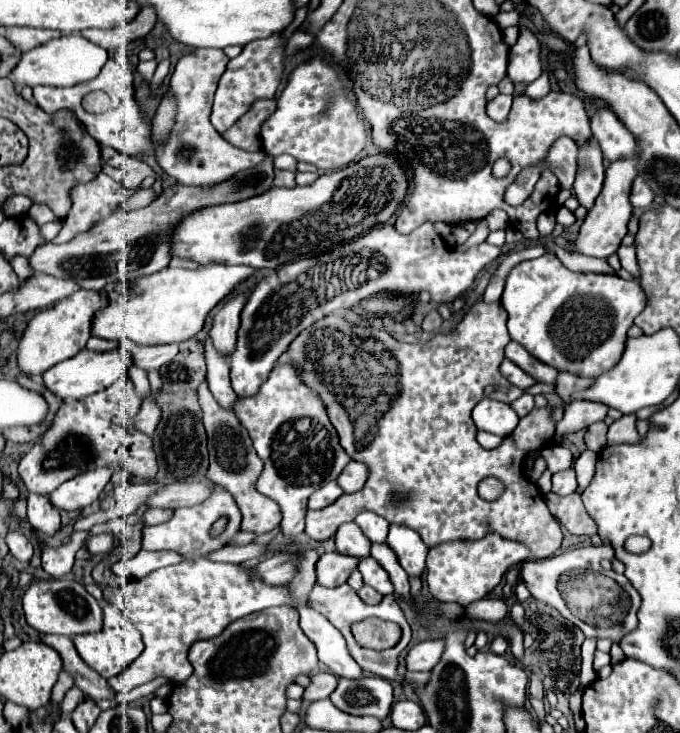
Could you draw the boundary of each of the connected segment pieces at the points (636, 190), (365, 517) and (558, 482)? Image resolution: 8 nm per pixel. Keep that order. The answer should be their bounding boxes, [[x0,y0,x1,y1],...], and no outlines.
[[629,176,653,208],[355,512,389,542],[553,468,577,496]]

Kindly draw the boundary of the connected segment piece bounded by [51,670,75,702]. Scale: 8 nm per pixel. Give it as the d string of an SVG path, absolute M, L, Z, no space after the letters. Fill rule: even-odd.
M63 670L61 674L59 674L59 680L57 680L57 684L53 686L53 694L51 694L51 702L61 702L63 700L63 696L65 696L65 692L69 690L69 688L73 688L75 686L75 678L67 672L67 670Z

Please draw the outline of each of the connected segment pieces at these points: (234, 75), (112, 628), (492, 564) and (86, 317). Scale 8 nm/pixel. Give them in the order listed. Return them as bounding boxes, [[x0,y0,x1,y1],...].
[[211,34,287,134],[73,604,143,680],[427,534,529,606],[17,290,105,376]]

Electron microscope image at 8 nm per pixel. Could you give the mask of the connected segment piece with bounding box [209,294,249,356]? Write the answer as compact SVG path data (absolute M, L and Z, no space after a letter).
M237 294L233 298L229 298L223 308L215 314L213 318L213 328L211 328L211 340L215 344L215 348L221 354L233 354L235 350L235 342L237 342L237 330L239 330L239 316L241 310L247 302L247 294Z

